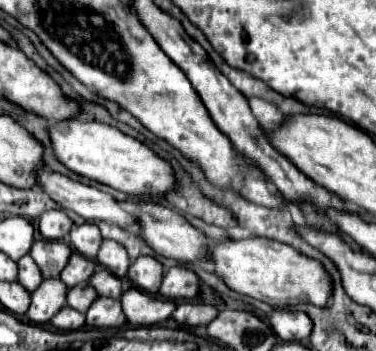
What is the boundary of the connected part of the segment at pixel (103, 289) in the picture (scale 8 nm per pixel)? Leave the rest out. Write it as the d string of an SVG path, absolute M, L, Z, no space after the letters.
M97 269L89 281L99 295L103 297L113 297L113 299L119 299L119 293L123 293L123 283L119 277L115 277L111 271L107 269Z

